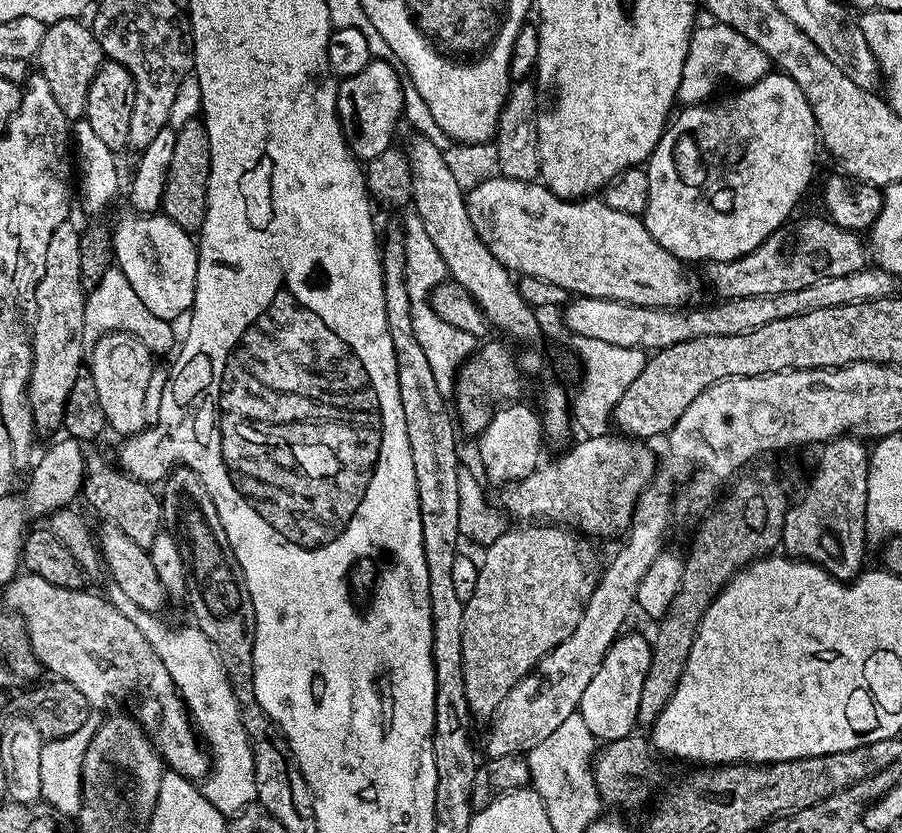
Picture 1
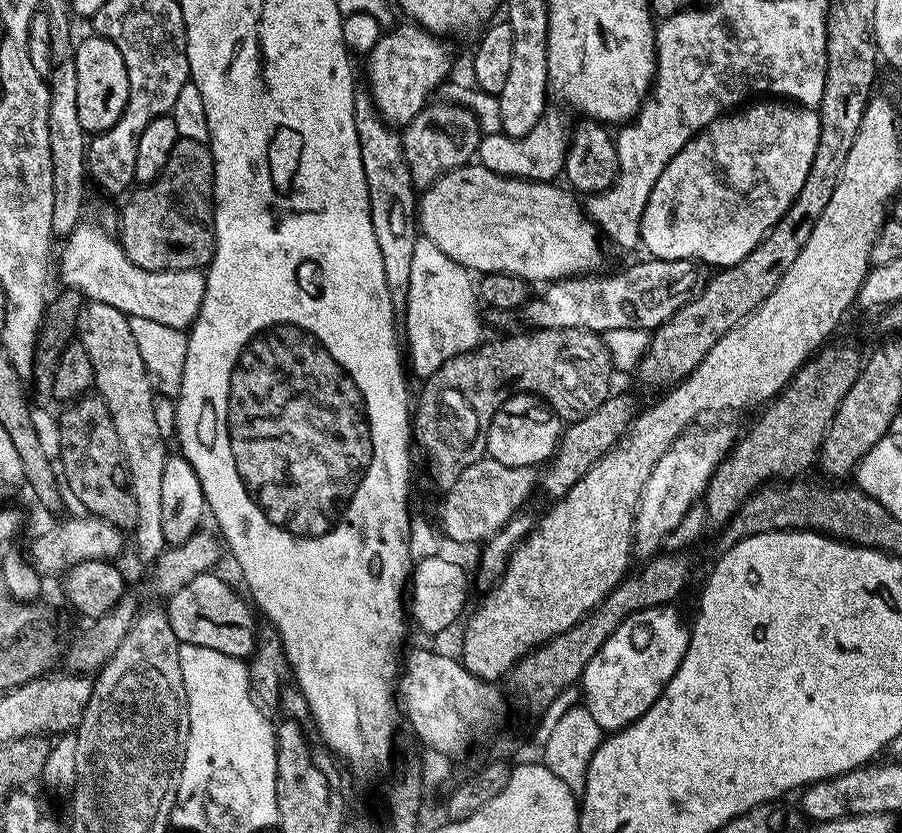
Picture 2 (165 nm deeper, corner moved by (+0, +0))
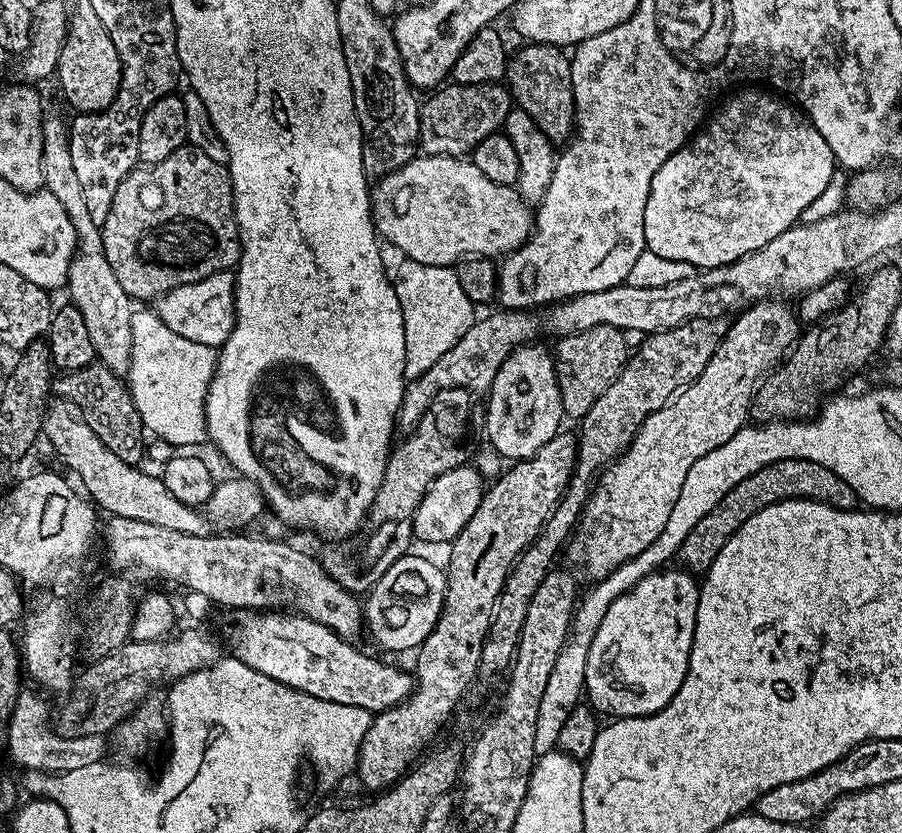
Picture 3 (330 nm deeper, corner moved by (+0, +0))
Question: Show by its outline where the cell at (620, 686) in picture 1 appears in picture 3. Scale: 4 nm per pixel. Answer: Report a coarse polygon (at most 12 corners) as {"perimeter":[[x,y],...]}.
{"perimeter":[[673,566],[599,617],[586,700],[649,716],[686,678],[700,584]]}

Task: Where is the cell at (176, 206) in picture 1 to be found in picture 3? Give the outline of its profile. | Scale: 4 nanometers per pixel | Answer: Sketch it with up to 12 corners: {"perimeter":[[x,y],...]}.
{"perimeter":[[187,143],[100,225],[136,302],[240,262],[227,167]]}

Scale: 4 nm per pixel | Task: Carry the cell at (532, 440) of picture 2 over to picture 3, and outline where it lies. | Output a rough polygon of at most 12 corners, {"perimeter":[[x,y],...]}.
{"perimeter":[[509,354],[488,389],[488,440],[529,460],[561,431],[556,361]]}

